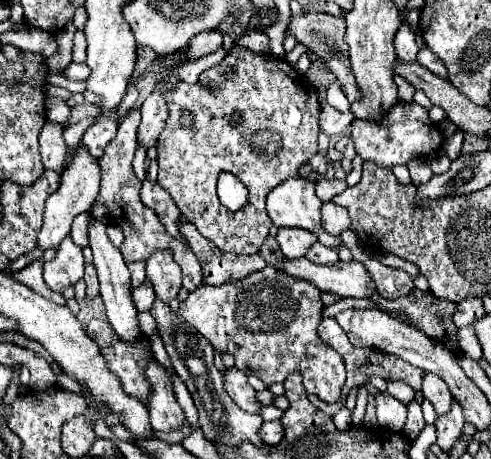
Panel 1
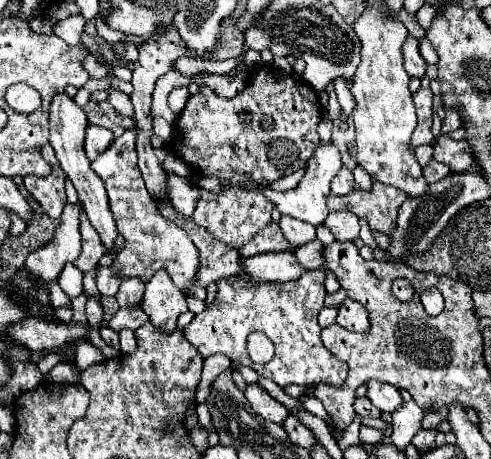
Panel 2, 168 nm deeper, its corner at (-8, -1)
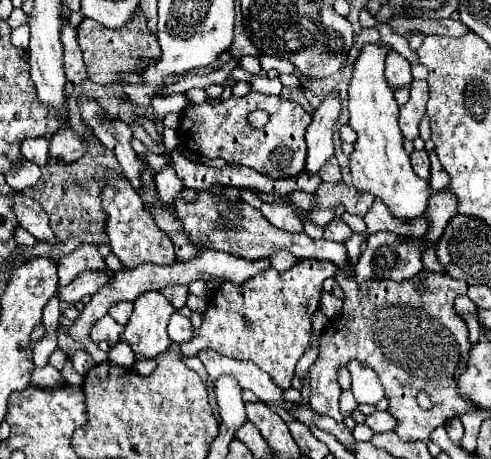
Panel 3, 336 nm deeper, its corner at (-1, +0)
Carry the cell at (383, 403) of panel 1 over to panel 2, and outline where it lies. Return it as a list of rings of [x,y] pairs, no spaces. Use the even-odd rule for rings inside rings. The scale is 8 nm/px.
[[[368,381],[366,383],[368,393],[366,397],[372,401],[372,405],[376,405],[380,411],[388,411],[392,413],[394,409],[398,409],[402,405],[400,399],[400,391],[394,385],[382,383],[382,381]]]

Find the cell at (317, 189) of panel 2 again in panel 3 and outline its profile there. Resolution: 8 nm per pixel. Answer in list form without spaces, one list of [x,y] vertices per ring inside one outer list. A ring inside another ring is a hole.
[[[337,92],[329,94],[323,104],[315,110],[313,122],[307,128],[307,160],[305,160],[305,172],[315,176],[319,170],[327,164],[327,160],[333,156],[333,124],[339,118],[341,112],[341,100],[337,98]]]

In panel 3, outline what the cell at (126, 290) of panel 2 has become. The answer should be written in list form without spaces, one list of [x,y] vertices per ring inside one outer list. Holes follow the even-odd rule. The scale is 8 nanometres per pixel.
[[[117,302],[113,308],[109,308],[109,314],[119,322],[125,324],[133,312],[133,302]]]

